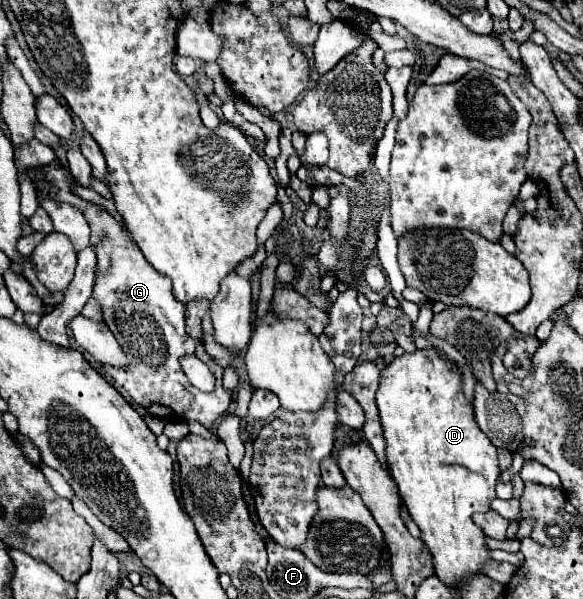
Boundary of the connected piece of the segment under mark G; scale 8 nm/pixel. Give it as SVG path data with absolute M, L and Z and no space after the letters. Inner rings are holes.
M59 161L41 167L45 181L39 183L41 195L49 195L55 201L71 203L83 211L91 227L91 243L97 245L97 271L93 285L93 299L103 311L103 321L119 341L123 353L127 355L125 367L103 365L105 373L117 383L119 389L129 393L129 397L141 405L149 415L163 421L197 421L211 429L227 413L231 403L231 391L223 387L223 367L209 357L201 339L193 339L185 331L185 307L175 301L171 293L171 281L159 275L143 257L137 243L119 225L113 215L95 203L83 201L71 193L69 179ZM185 355L199 357L215 375L215 389L203 393L187 379L181 369L181 359Z

